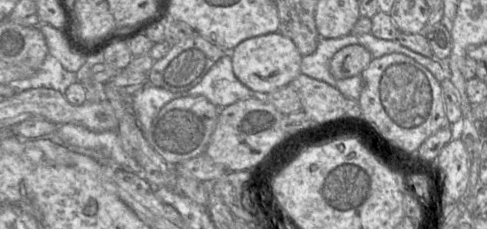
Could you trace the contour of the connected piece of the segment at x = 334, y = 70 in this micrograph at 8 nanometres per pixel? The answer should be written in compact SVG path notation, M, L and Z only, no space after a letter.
M347 45L334 54L329 70L336 79L350 78L360 74L372 59L370 51L363 45Z

